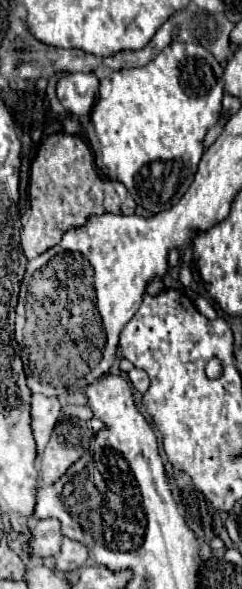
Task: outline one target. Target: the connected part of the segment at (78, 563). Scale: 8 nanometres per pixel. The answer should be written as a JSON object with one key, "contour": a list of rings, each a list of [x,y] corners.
{"contour":[[[64,537],[62,539],[62,551],[56,557],[56,569],[62,573],[70,573],[74,569],[84,567],[86,559],[88,559],[88,549],[82,543]]]}

